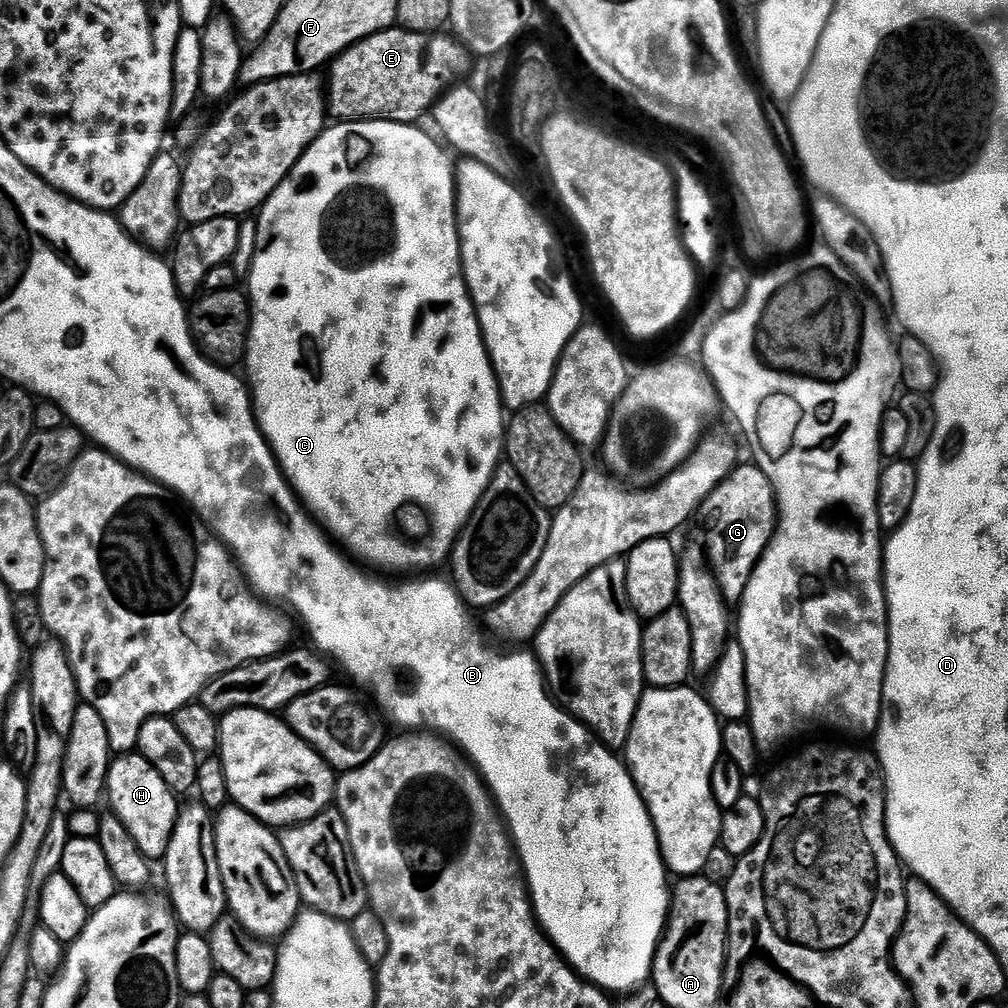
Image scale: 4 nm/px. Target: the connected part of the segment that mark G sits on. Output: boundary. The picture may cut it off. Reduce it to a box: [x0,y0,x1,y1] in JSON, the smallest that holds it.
[699,462,778,605]

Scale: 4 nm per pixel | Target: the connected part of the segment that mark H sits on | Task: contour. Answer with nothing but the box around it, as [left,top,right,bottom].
[106,754,182,862]

